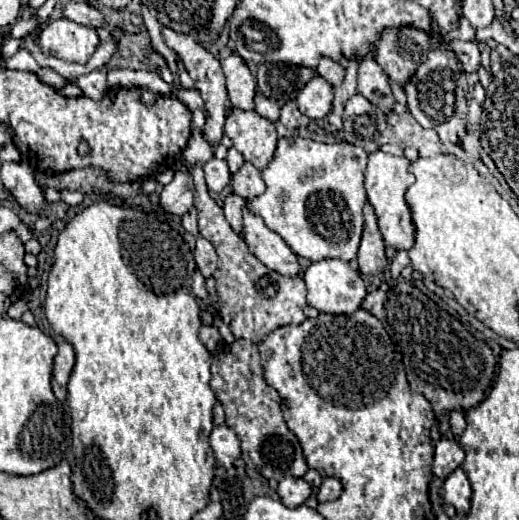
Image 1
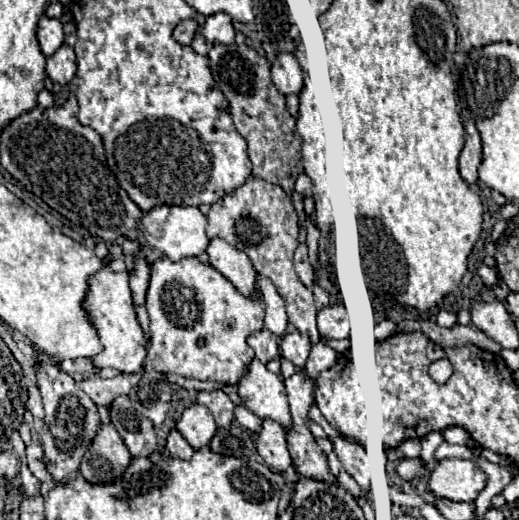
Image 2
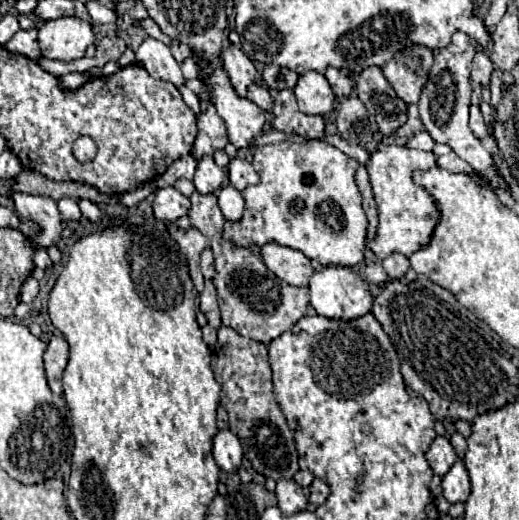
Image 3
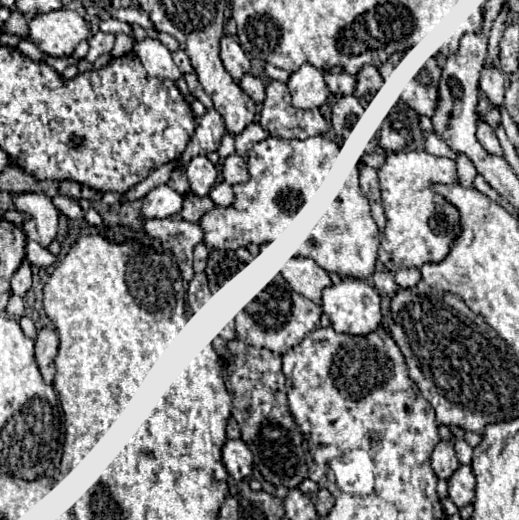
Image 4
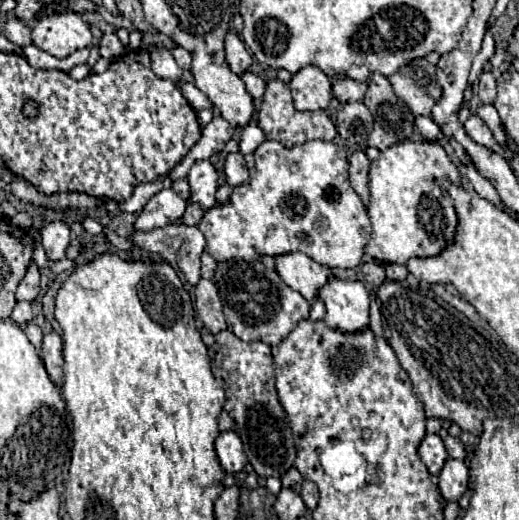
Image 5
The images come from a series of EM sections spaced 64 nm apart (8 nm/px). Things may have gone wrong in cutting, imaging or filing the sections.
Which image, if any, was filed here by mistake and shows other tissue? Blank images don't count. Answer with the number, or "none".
none

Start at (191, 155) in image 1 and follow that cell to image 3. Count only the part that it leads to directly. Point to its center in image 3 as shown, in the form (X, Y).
(185, 167)

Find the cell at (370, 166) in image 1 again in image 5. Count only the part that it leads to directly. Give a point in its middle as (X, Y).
(411, 217)

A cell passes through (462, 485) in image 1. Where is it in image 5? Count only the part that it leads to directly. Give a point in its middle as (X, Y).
(454, 477)

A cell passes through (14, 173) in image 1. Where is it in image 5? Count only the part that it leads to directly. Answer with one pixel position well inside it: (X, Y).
(55, 238)

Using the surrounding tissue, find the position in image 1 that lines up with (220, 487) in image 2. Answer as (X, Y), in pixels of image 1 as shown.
(292, 34)

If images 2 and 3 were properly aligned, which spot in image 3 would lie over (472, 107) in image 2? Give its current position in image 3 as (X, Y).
(55, 413)

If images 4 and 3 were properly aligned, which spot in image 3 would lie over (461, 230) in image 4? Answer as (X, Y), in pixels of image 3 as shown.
(449, 220)

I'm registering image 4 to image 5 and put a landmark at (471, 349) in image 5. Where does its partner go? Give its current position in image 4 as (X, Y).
(480, 356)

